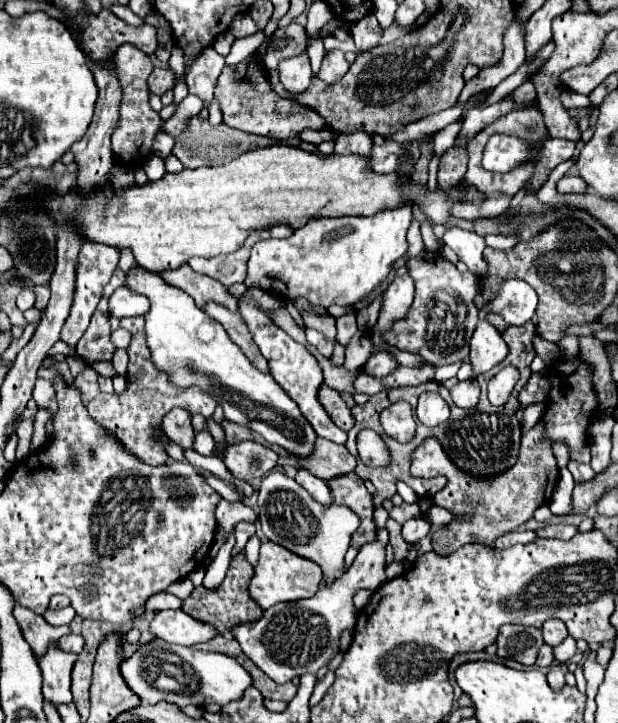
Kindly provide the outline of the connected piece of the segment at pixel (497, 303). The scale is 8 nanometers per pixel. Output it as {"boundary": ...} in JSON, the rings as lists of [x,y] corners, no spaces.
{"boundary":[[[506,281],[502,285],[498,297],[494,297],[480,311],[480,319],[482,319],[482,315],[486,317],[492,311],[492,313],[500,313],[510,325],[524,325],[526,321],[530,321],[534,317],[536,303],[538,303],[536,291],[528,283]]]}

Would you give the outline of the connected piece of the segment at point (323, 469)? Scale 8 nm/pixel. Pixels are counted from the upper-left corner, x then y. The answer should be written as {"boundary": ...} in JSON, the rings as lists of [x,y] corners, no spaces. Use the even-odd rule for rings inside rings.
{"boundary":[[[317,437],[315,450],[310,457],[299,458],[294,455],[292,457],[324,481],[352,473],[354,467],[356,467],[356,457],[350,455],[344,445],[336,445],[336,443],[321,437]]]}

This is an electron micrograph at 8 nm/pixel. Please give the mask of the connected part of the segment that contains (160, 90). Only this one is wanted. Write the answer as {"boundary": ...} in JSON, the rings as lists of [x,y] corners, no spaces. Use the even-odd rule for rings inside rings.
{"boundary":[[[154,69],[154,73],[148,77],[148,91],[160,97],[174,87],[174,79],[176,75],[172,73],[172,69]]]}

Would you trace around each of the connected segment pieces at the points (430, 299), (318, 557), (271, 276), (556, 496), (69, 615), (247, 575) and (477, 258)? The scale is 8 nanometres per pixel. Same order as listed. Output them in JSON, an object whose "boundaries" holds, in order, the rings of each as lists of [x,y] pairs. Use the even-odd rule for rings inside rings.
{"boundaries":[[[[422,251],[406,261],[408,273],[416,283],[414,303],[406,317],[394,321],[394,325],[382,333],[384,341],[396,345],[402,351],[420,355],[426,363],[440,367],[468,357],[468,341],[478,323],[478,309],[474,307],[474,297],[478,289],[476,275],[460,273],[454,263],[446,261],[442,253]]],[[[280,471],[268,473],[262,479],[258,491],[258,505],[264,535],[270,541],[286,547],[288,551],[320,565],[324,585],[334,583],[344,573],[344,555],[350,547],[352,533],[360,525],[356,513],[352,513],[346,505],[322,507],[320,503],[312,501],[308,491],[304,491],[294,479]]],[[[404,201],[398,209],[384,209],[372,217],[320,217],[320,219],[310,219],[304,227],[296,229],[296,233],[288,239],[268,239],[268,241],[258,241],[252,251],[250,251],[250,261],[248,261],[248,271],[244,285],[260,285],[264,291],[272,291],[286,297],[294,299],[296,295],[306,297],[312,305],[320,307],[330,307],[330,305],[354,305],[356,301],[368,297],[382,281],[390,275],[392,263],[402,257],[408,249],[406,243],[406,231],[412,221],[412,205]]],[[[560,469],[560,479],[558,485],[552,493],[550,501],[550,511],[552,515],[572,515],[572,489],[574,489],[574,479],[568,473],[568,469]]],[[[66,607],[66,609],[56,609],[56,611],[46,609],[42,617],[48,621],[48,625],[66,625],[74,619],[74,615],[76,615],[76,611],[72,607]]],[[[244,553],[240,557],[234,557],[232,563],[230,563],[230,569],[226,573],[224,583],[214,591],[208,591],[204,587],[196,587],[194,593],[188,599],[184,599],[182,611],[190,613],[192,617],[200,617],[200,621],[208,621],[208,623],[216,625],[218,633],[230,631],[230,625],[238,625],[238,623],[248,623],[248,621],[260,619],[262,617],[262,609],[248,595],[248,583],[252,579],[252,575],[254,575],[254,569],[246,561]]],[[[450,227],[442,235],[442,241],[458,255],[460,261],[464,261],[468,265],[468,269],[472,273],[476,273],[476,275],[484,273],[484,269],[486,269],[484,257],[482,257],[482,251],[486,247],[484,237],[480,237],[472,231],[460,229],[460,227]]]]}

